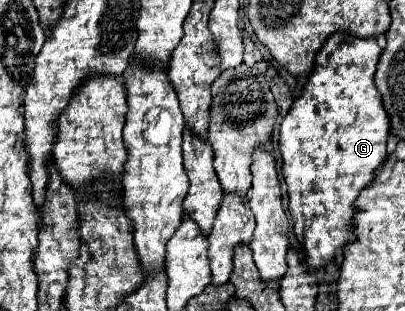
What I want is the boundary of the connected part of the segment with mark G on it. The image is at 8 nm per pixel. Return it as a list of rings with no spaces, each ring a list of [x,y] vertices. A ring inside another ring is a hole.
[[[335,33],[333,37],[327,39],[327,43],[321,47],[321,51],[317,53],[315,57],[315,69],[313,73],[309,75],[307,79],[307,85],[303,87],[303,93],[295,99],[295,103],[291,105],[289,113],[285,115],[283,123],[281,123],[281,139],[279,139],[279,149],[281,149],[281,157],[283,157],[283,167],[281,167],[281,173],[287,181],[287,193],[289,193],[289,213],[293,217],[293,227],[295,227],[295,233],[303,233],[303,251],[305,251],[305,263],[307,267],[313,267],[313,269],[319,269],[319,267],[325,267],[327,263],[331,263],[337,255],[339,249],[343,249],[345,245],[353,243],[355,241],[355,199],[359,197],[359,193],[371,185],[373,177],[375,177],[375,171],[383,165],[385,161],[385,143],[387,143],[387,137],[389,137],[389,117],[383,109],[383,103],[381,103],[381,95],[373,83],[373,75],[375,75],[375,67],[377,67],[377,61],[379,61],[379,55],[381,55],[381,49],[379,49],[379,43],[375,39],[357,39],[357,37],[349,37],[349,35],[343,35],[343,33]]]

